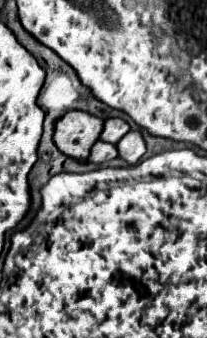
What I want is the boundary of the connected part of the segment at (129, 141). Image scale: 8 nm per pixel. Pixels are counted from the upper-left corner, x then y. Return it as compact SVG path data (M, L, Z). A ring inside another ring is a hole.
M128 131L126 137L122 137L118 141L118 153L122 159L126 159L130 165L138 163L140 157L144 155L146 151L146 145L144 145L144 139L142 139L142 133L140 131Z

